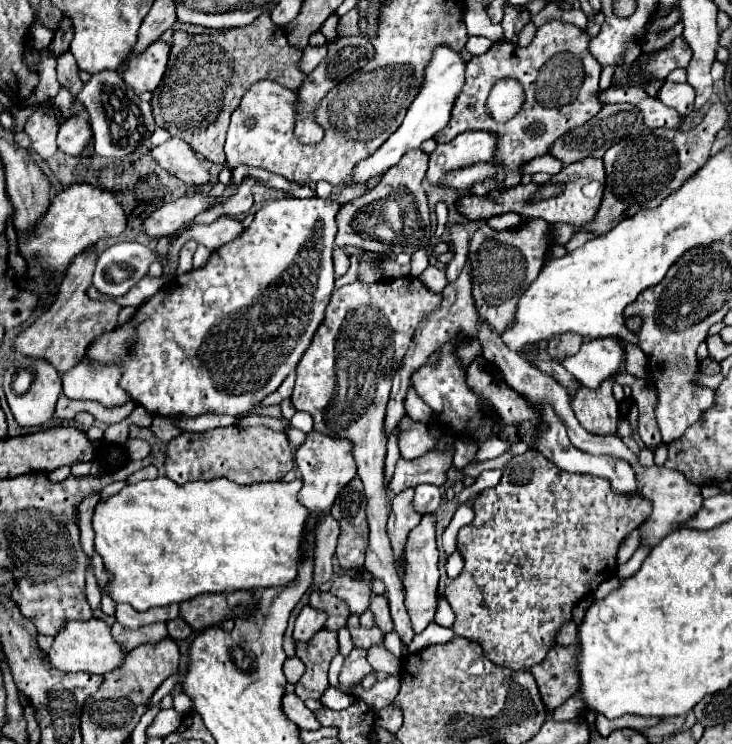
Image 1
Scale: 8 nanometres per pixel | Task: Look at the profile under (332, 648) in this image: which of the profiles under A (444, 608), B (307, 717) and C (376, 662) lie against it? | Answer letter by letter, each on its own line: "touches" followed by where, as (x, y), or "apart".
A: apart
B: touches (298, 696)
C: apart

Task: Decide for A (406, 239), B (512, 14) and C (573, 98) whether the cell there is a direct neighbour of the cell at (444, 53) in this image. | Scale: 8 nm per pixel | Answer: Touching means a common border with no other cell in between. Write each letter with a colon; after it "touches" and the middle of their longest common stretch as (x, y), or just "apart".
A: touches (396, 162)
B: apart
C: touches (454, 101)

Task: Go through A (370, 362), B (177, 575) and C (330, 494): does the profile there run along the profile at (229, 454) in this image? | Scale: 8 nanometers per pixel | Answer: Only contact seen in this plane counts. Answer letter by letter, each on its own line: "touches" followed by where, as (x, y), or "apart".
A: apart
B: touches (220, 477)
C: touches (293, 459)

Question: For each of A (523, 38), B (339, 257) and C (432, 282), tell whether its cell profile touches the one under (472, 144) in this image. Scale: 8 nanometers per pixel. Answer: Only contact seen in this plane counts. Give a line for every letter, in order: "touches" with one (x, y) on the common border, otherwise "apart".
A: apart
B: apart
C: apart

